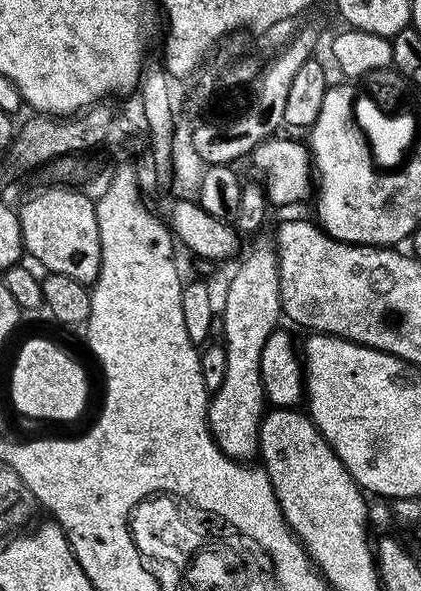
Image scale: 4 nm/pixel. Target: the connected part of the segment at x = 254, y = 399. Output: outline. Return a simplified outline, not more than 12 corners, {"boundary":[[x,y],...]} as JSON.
{"boundary":[[255,245],[223,301],[225,383],[207,425],[240,463],[259,451],[261,351],[281,321],[279,255]]}

